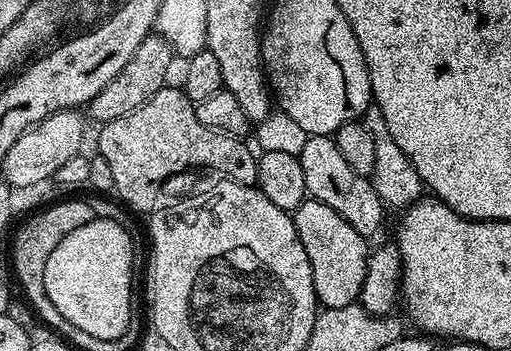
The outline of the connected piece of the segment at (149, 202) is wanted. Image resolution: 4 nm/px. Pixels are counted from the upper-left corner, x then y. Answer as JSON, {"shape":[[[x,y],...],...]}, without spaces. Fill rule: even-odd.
{"shape":[[[184,88],[161,89],[151,95],[143,107],[119,119],[104,122],[100,129],[96,152],[107,159],[111,176],[115,178],[113,188],[116,196],[130,210],[152,210],[155,202],[149,188],[161,185],[168,177],[185,173],[188,169],[218,169],[230,181],[256,186],[258,154],[252,153],[240,137],[203,127],[194,102],[189,100]]]}

